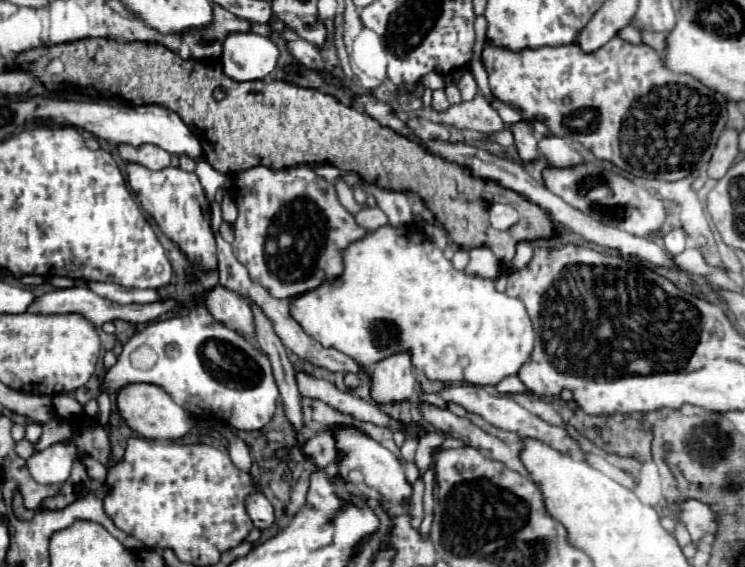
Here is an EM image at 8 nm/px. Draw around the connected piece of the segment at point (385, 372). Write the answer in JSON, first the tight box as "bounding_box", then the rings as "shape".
{"bounding_box":[371,354,417,404],"shape":[[[397,354],[397,356],[389,356],[381,362],[377,362],[373,366],[373,374],[371,374],[371,398],[377,404],[395,404],[395,402],[415,402],[417,400],[417,392],[415,392],[415,374],[413,374],[413,364],[409,354]]]}

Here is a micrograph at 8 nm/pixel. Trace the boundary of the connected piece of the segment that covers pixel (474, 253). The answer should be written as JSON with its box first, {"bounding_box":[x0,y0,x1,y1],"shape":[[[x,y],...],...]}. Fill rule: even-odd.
{"bounding_box":[465,246,499,280],"shape":[[[485,246],[473,248],[469,254],[471,254],[471,262],[465,268],[465,272],[481,276],[481,278],[495,280],[495,276],[499,274],[499,260],[495,258],[495,254]]]}

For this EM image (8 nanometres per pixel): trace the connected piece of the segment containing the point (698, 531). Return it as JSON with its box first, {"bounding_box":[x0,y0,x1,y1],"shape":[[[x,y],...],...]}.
{"bounding_box":[679,500,717,540],"shape":[[[687,500],[681,504],[679,520],[685,524],[693,540],[701,540],[705,534],[715,532],[715,520],[717,516],[709,510],[707,504],[699,500]]]}

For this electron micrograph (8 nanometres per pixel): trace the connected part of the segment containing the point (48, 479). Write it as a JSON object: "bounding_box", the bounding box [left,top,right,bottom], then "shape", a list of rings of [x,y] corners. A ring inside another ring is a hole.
{"bounding_box":[26,442,79,484],"shape":[[[61,442],[35,453],[26,461],[26,466],[39,484],[63,484],[77,456],[79,448],[75,442]]]}

